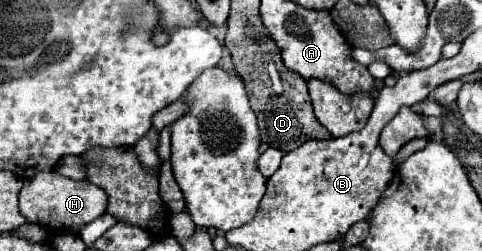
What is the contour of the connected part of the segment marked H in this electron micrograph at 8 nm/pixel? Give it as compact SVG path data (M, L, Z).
M44 171L24 181L18 201L20 201L20 213L22 217L26 217L28 223L40 225L50 235L64 235L64 233L78 235L84 225L104 215L108 197L100 187L92 185L90 181L70 181L68 177L56 171Z

